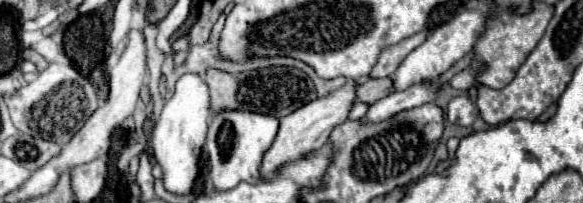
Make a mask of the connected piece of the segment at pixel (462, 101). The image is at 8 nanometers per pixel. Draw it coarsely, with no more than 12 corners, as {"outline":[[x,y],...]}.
{"outline":[[466,95],[448,103],[446,117],[456,125],[472,125],[476,109]]}

